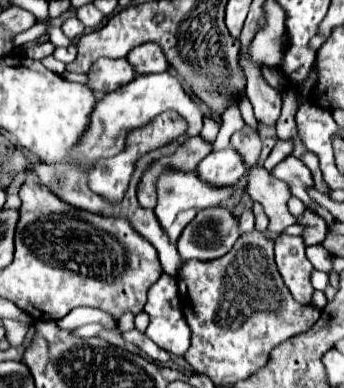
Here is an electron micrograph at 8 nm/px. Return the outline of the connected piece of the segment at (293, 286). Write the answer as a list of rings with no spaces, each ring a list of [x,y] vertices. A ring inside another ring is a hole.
[[[280,235],[276,239],[276,265],[282,275],[282,281],[290,289],[294,301],[300,305],[308,305],[312,299],[312,285],[310,285],[310,271],[314,269],[312,263],[306,259],[302,237]]]

